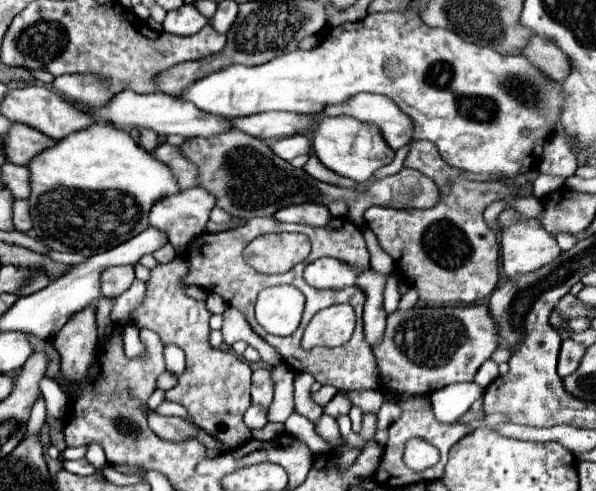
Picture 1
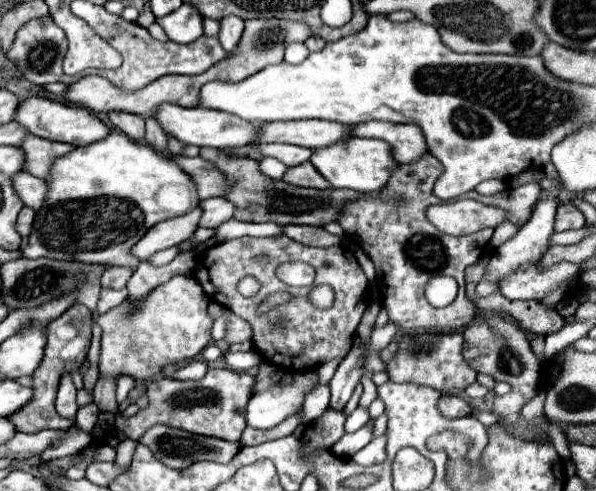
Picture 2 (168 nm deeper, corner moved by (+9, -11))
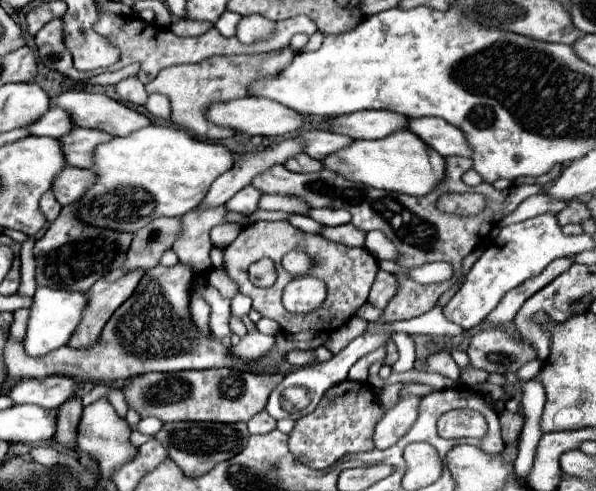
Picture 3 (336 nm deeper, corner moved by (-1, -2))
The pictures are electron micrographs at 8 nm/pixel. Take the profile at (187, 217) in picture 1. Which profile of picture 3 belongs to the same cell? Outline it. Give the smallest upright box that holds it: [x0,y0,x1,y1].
[226,184,264,216]

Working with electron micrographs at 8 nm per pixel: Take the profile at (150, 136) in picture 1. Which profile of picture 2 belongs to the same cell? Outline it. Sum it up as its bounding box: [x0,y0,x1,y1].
[108,111,146,143]

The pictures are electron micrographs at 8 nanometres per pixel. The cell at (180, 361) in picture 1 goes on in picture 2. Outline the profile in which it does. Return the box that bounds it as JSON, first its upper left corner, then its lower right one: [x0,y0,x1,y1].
[170,361,208,379]

